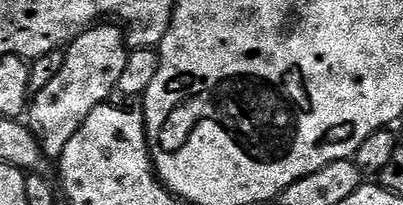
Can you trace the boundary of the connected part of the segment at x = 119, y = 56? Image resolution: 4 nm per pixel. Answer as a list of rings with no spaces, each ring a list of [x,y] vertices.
[[[101,21],[83,31],[68,44],[62,71],[55,74],[50,85],[31,96],[26,122],[49,160],[59,160],[70,137],[82,129],[82,121],[86,121],[98,105],[109,102],[112,91],[114,95],[119,88],[130,54],[125,32],[119,29],[115,22]]]

